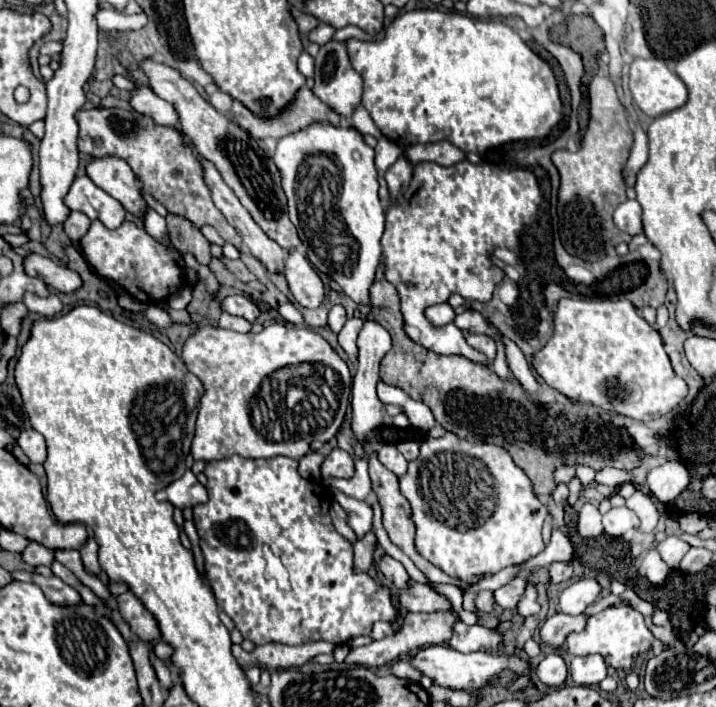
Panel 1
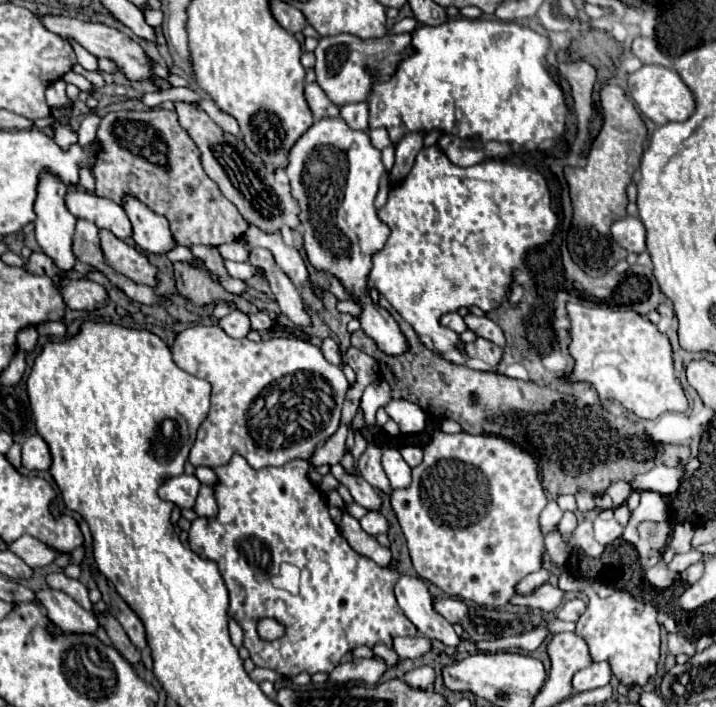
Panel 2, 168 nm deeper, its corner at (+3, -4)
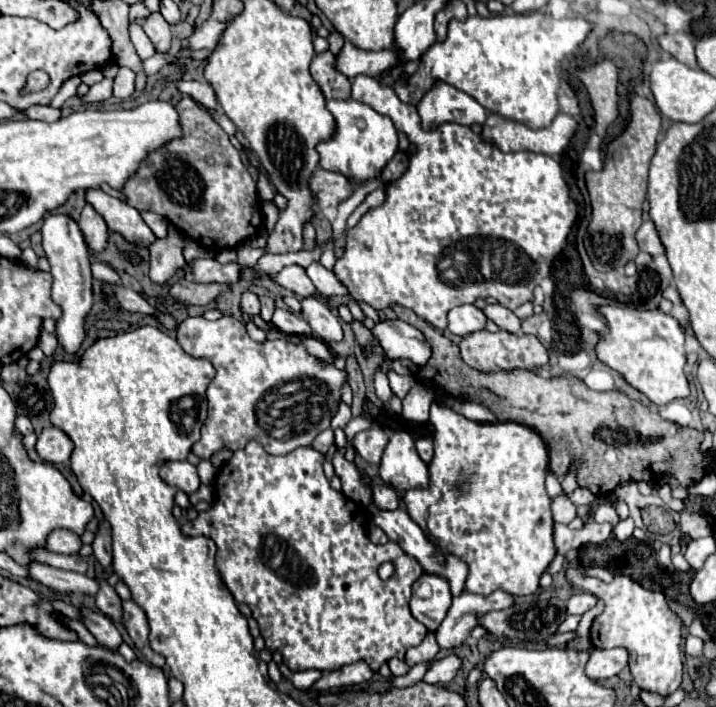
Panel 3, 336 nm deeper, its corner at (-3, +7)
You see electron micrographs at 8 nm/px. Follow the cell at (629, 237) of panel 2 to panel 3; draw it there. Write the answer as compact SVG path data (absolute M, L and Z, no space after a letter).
M643 221L643 225L639 227L639 231L635 233L635 239L639 243L639 249L641 251L647 251L649 255L659 255L659 253L665 253L663 249L663 243L657 235L657 229L653 225L653 221Z

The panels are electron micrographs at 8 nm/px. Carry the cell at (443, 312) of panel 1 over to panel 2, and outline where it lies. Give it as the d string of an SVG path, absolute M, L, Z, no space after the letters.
M445 314L443 316L443 320L441 320L441 324L443 326L447 326L447 328L451 328L453 332L457 332L457 334L461 334L461 332L465 332L467 330L467 324L463 322L463 318L459 316L459 314Z

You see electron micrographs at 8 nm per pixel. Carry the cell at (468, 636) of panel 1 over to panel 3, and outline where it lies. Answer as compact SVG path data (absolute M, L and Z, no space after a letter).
M423 573L415 585L411 595L411 613L417 621L421 621L429 631L435 631L445 619L451 607L451 589L443 577L435 577Z

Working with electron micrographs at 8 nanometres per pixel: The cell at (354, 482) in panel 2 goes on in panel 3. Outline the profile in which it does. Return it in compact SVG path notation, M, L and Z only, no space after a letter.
M377 485L373 491L373 499L379 509L397 509L399 507L399 497L397 497L395 489L389 485Z

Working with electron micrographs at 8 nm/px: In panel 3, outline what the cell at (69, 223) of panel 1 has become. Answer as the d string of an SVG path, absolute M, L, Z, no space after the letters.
M91 205L83 207L81 217L79 217L79 227L81 227L81 233L85 237L87 247L91 251L95 251L95 253L103 253L105 247L107 247L105 221L103 221L103 217Z

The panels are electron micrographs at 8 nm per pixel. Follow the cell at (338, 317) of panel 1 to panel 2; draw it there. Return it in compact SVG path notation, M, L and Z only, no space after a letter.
M325 338L321 342L321 352L331 364L335 364L335 366L341 364L341 352L339 352L339 346L337 346L337 342L333 338Z

